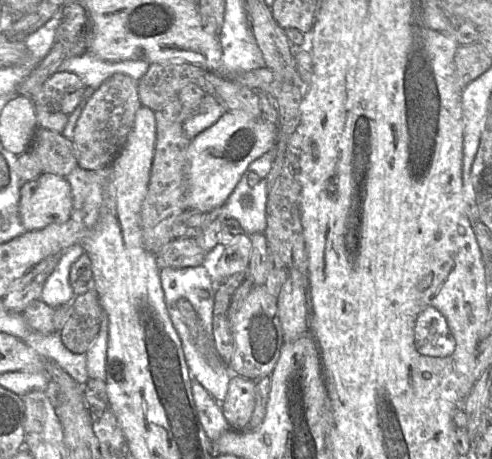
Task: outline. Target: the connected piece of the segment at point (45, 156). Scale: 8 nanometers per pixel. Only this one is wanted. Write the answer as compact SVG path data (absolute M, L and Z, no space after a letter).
M38 128L27 151L33 152L39 160L42 174L51 173L66 178L78 166L72 140L51 130Z

